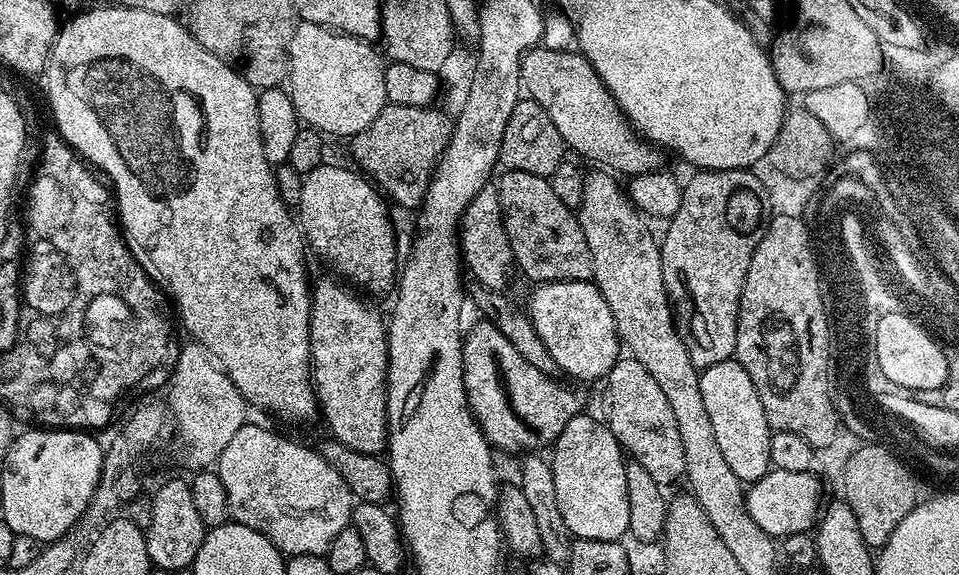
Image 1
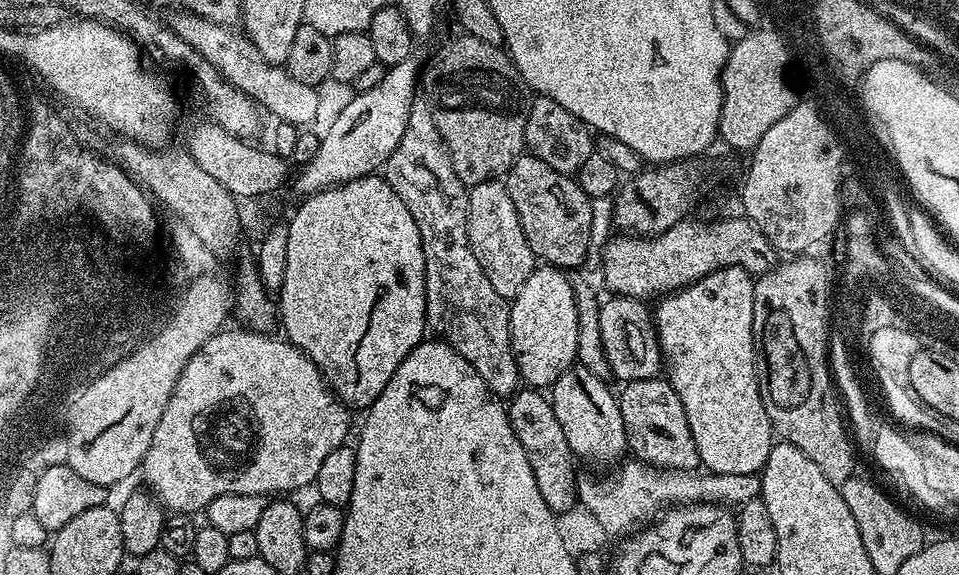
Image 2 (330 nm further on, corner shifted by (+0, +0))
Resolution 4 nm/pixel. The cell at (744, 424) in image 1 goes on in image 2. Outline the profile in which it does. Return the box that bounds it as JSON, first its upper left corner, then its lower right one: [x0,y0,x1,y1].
[654,268,774,475]

